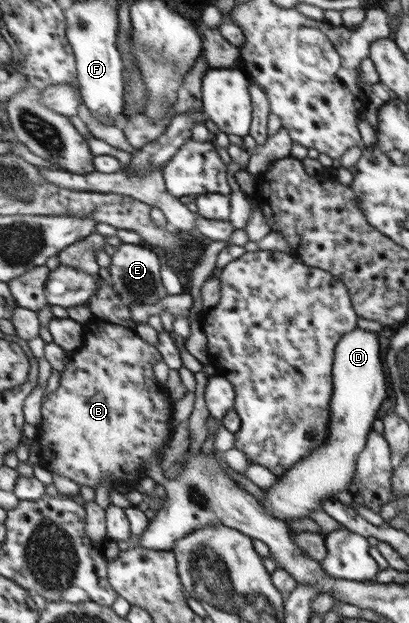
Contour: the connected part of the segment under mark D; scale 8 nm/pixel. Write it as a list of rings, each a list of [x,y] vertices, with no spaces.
[[[358,328],[350,330],[349,333],[345,333],[341,337],[335,349],[333,375],[334,396],[330,402],[331,425],[328,425],[328,437],[321,446],[312,450],[310,456],[302,458],[292,465],[292,468],[288,468],[283,474],[276,476],[276,482],[270,488],[262,490],[265,497],[259,506],[285,524],[287,524],[286,520],[305,517],[311,511],[319,510],[323,506],[323,502],[327,502],[327,500],[335,501],[335,494],[343,492],[343,490],[346,491],[350,485],[358,454],[365,448],[365,438],[369,436],[367,432],[371,428],[373,416],[385,398],[385,378],[383,378],[381,360],[379,360],[379,344],[377,344],[377,336],[374,332]]]

